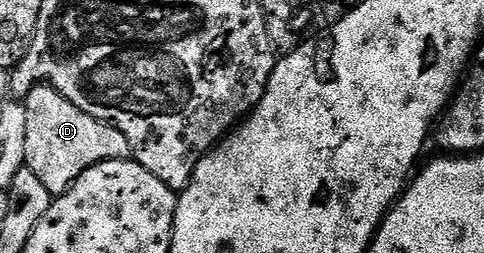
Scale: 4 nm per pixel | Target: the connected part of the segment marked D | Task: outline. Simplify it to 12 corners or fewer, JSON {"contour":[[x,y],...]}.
{"contour":[[50,85],[23,99],[24,165],[54,196],[131,155]]}

